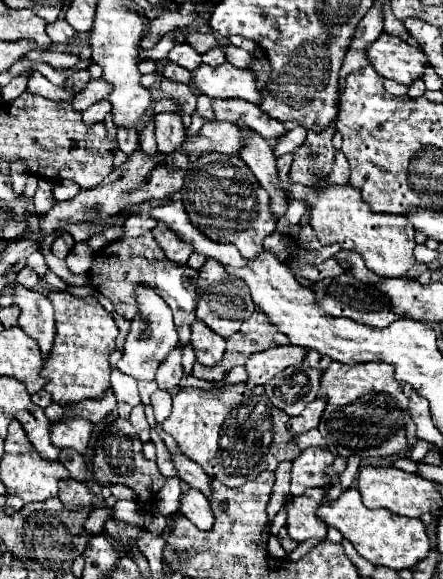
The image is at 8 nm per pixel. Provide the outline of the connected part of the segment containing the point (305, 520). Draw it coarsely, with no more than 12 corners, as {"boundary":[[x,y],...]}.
{"boundary":[[310,488],[288,508],[296,542],[324,540],[328,526],[316,516],[324,488]]}

